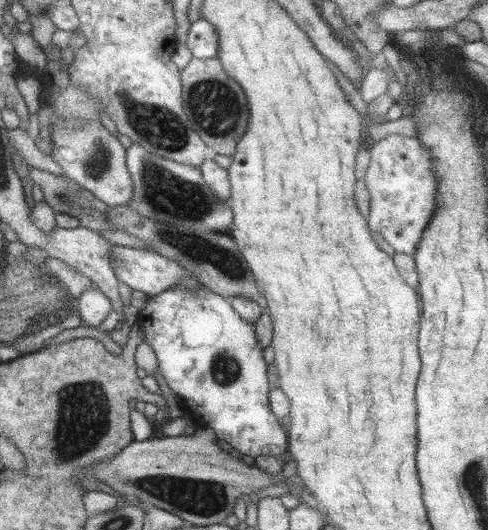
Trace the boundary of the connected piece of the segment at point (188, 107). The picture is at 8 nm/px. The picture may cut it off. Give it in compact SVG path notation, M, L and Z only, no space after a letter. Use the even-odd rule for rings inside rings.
M192 58L189 65L180 70L182 80L182 101L187 118L201 140L211 146L216 154L233 156L236 153L236 144L247 130L247 98L243 98L243 88L231 78L221 67L221 61L217 58L197 59Z

